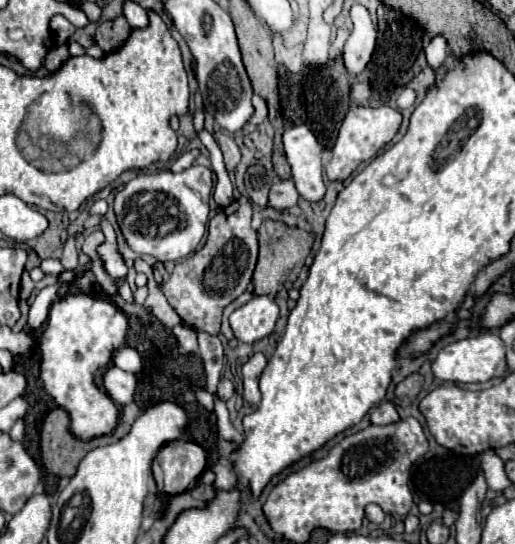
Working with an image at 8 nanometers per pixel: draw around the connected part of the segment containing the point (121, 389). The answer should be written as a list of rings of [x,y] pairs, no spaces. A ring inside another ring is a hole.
[[[108,366],[102,376],[104,388],[108,396],[118,402],[118,404],[128,404],[134,400],[134,390],[136,390],[136,376],[130,372],[124,372],[116,366]]]

